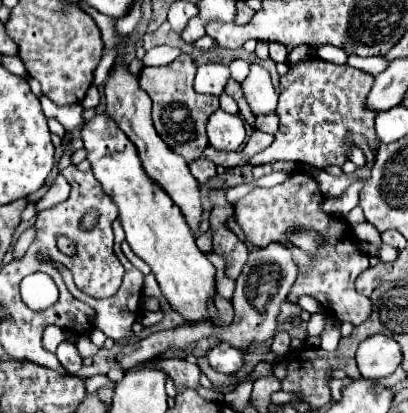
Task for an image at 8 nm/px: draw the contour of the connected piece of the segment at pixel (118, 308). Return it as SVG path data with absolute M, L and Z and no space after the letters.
M115 220L113 222L113 232L115 232L115 256L121 260L123 268L125 268L125 274L123 274L123 282L121 282L121 288L111 296L111 298L105 298L105 300L97 300L97 298L91 298L87 294L83 294L81 290L73 290L73 296L89 306L93 306L97 310L97 318L95 318L95 328L99 328L107 338L119 342L127 336L131 336L131 326L133 322L139 318L139 312L141 312L141 298L143 298L143 274L125 258L125 254L121 252L121 242L125 240L125 234L123 234L123 228L121 228L121 222Z

